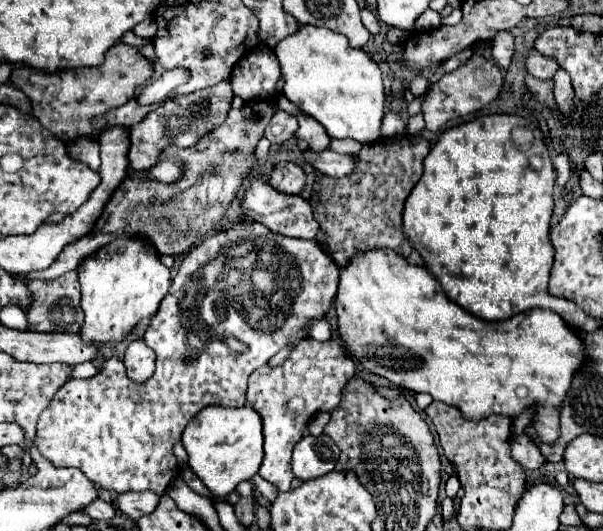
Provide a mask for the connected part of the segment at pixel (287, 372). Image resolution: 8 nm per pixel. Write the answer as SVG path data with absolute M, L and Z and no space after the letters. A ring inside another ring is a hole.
M303 340L293 348L283 366L271 368L267 364L249 376L245 406L261 414L265 434L265 458L259 476L271 482L277 492L287 492L291 488L291 450L303 438L311 416L317 412L331 412L341 402L341 390L351 378L355 378L355 364L337 340Z

